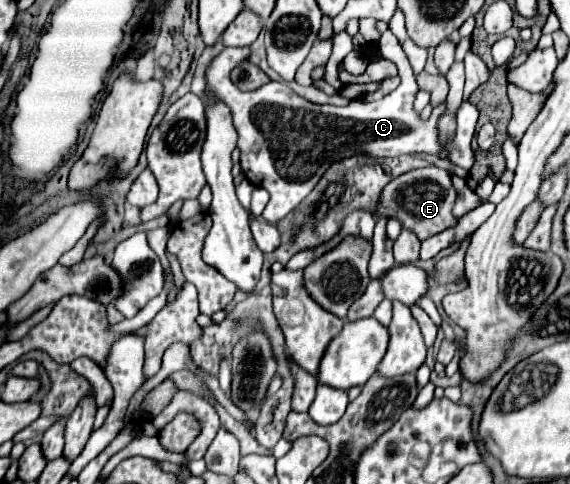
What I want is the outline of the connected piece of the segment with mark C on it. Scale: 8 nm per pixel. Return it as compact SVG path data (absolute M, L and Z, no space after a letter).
M391 30L383 32L379 48L383 52L383 56L387 60L391 60L401 76L401 84L387 94L383 100L377 102L363 102L363 100L351 100L347 106L319 106L313 102L307 102L305 98L297 96L287 84L283 82L269 82L261 88L257 88L255 92L241 92L237 90L237 86L231 81L231 70L238 66L242 61L248 59L251 55L249 47L226 47L207 68L205 72L205 84L207 90L213 90L213 94L217 94L217 98L221 98L225 104L231 106L231 114L233 114L233 124L235 130L239 134L239 142L237 148L241 150L241 168L245 172L245 176L249 178L251 184L265 188L271 194L269 204L263 210L263 218L267 222L277 222L281 218L285 218L319 182L321 174L337 160L349 156L349 154L357 154L357 152L367 152L373 156L401 156L401 154L431 154L437 156L441 160L451 160L453 164L465 168L467 172L471 170L473 162L475 162L475 154L471 150L471 138L475 132L475 124L477 124L477 108L469 102L461 102L459 110L455 112L455 120L457 120L457 132L455 136L447 142L447 146L441 146L439 140L439 118L445 112L445 104L439 104L433 108L429 120L421 120L421 116L413 110L413 100L415 100L415 92L417 82L415 82L415 74L411 70L411 64L399 44L399 40L395 38L395 34Z

